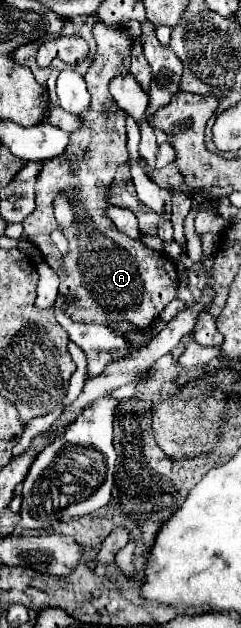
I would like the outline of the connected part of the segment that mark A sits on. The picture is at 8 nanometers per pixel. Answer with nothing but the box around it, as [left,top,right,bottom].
[23,22,179,326]

